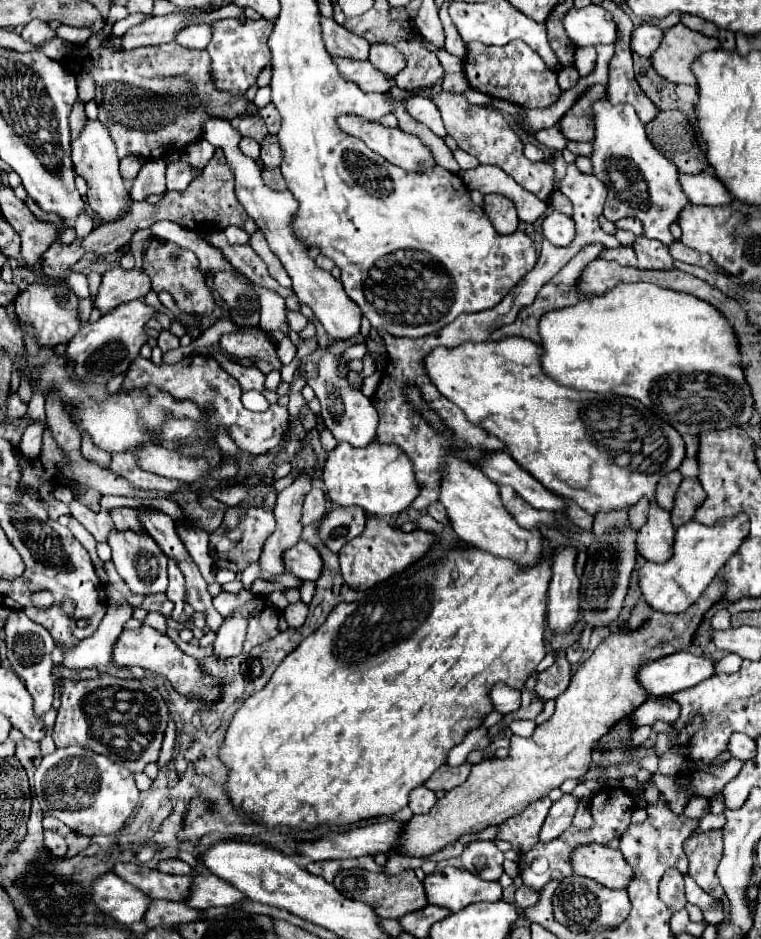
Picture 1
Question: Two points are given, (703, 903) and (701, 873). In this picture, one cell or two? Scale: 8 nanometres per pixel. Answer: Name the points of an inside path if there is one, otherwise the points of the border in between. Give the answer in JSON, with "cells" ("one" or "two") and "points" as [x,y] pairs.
{"cells":"two","points":[[688,874],[717,902]]}

